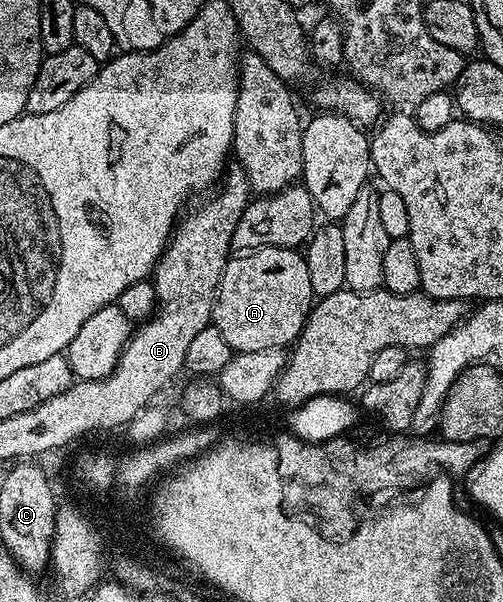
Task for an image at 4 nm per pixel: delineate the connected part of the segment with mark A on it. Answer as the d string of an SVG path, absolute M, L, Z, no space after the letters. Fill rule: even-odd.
M255 249L230 256L228 263L225 264L225 270L219 279L217 298L213 304L212 324L216 325L219 335L227 339L234 353L285 349L296 342L314 304L311 278L307 275L307 263L297 249Z

